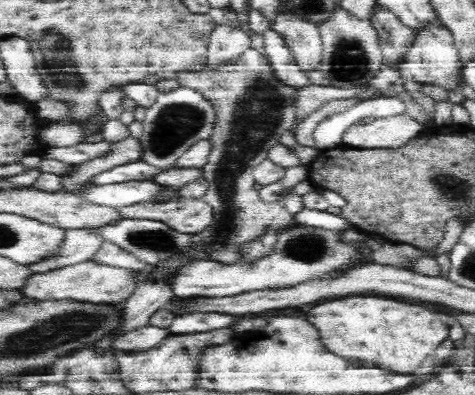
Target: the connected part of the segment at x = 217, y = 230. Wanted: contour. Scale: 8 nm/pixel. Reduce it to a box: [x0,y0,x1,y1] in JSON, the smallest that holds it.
[177,49,431,264]

